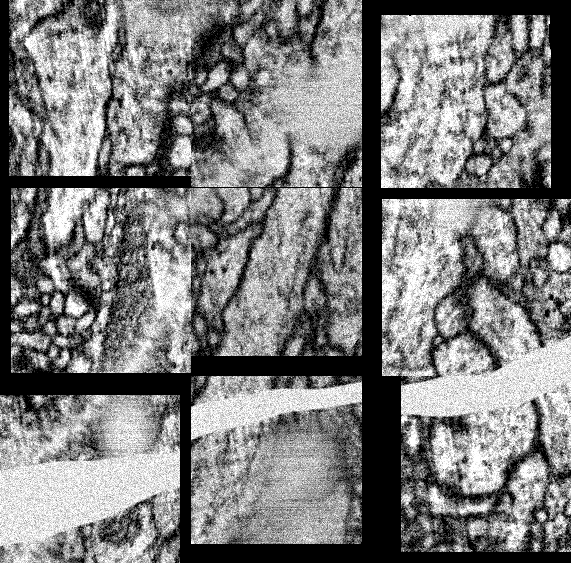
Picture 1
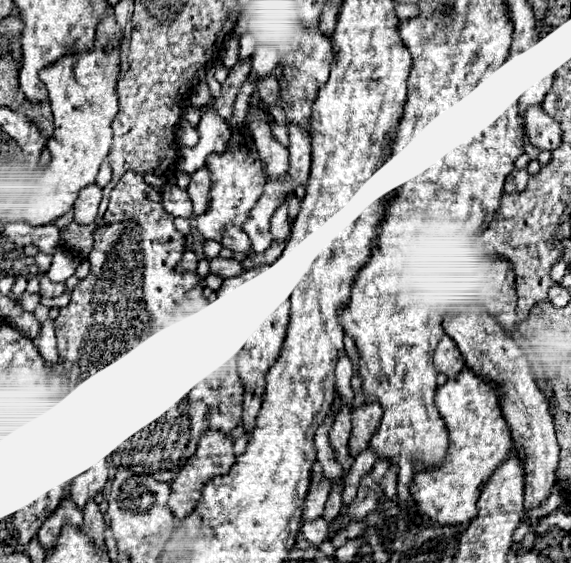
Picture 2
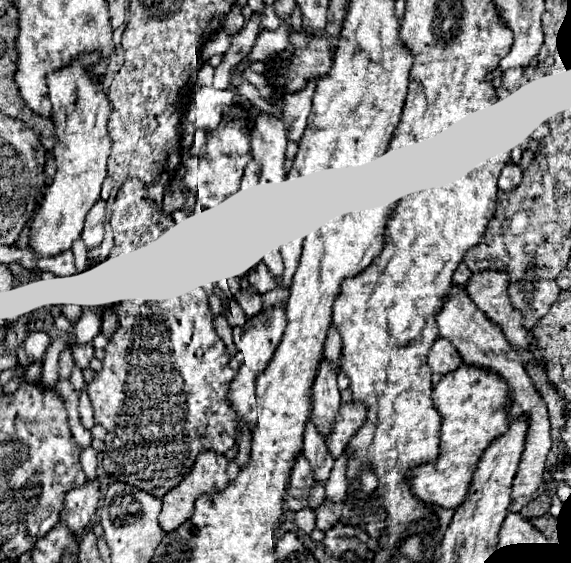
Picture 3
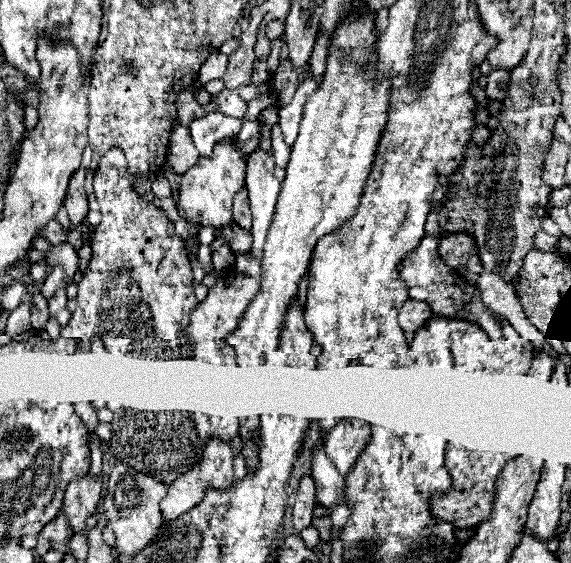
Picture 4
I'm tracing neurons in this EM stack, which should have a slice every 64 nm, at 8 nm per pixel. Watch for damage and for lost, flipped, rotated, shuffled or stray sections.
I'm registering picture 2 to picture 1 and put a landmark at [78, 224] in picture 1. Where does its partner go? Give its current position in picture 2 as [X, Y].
[72, 201]

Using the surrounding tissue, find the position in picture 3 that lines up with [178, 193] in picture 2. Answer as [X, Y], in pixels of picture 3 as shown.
[178, 190]

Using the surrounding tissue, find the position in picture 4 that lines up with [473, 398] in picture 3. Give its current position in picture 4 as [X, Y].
[488, 349]

